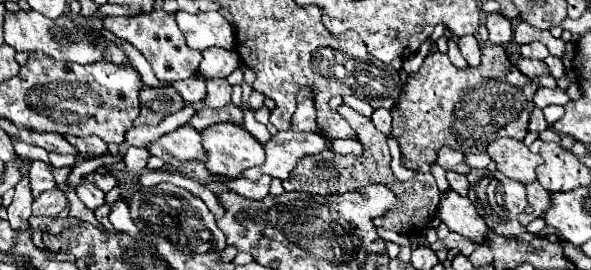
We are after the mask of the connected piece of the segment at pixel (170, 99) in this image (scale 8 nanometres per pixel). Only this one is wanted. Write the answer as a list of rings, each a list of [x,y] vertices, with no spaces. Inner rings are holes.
[[[145,86],[139,98],[141,98],[141,114],[135,126],[141,126],[141,124],[157,126],[165,116],[179,112],[185,106],[185,100],[181,98],[181,94],[177,94],[177,90],[171,86],[161,86],[161,88]]]

